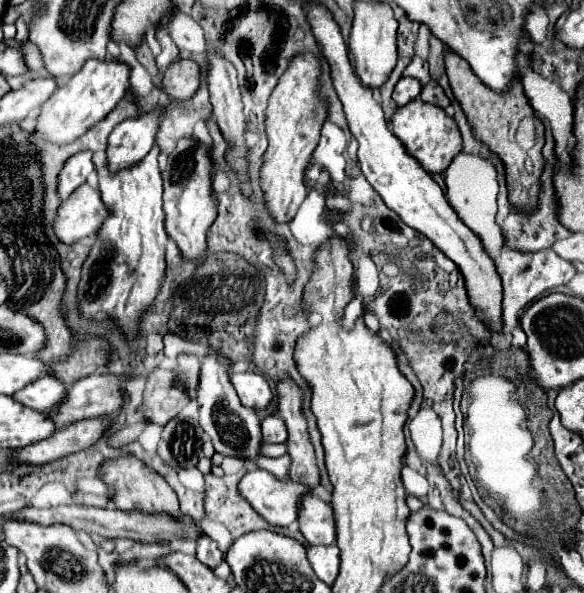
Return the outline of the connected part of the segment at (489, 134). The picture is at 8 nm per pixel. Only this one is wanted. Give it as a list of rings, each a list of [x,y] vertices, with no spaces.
[[[449,50],[445,54],[445,68],[447,68],[447,76],[453,88],[455,98],[459,100],[461,108],[465,110],[469,124],[475,130],[475,136],[479,140],[483,140],[485,144],[491,146],[491,150],[505,162],[507,168],[507,188],[509,188],[509,200],[513,204],[517,204],[517,208],[523,208],[525,212],[533,210],[537,204],[537,192],[539,192],[539,176],[543,172],[543,156],[541,156],[541,148],[543,148],[543,124],[539,122],[539,118],[535,118],[535,136],[537,142],[531,150],[521,150],[521,146],[515,140],[515,132],[519,128],[519,122],[525,116],[535,116],[533,108],[529,106],[525,94],[523,94],[523,86],[521,80],[515,78],[509,88],[505,92],[497,92],[497,90],[489,90],[489,86],[485,86],[475,72],[469,68],[467,60],[463,60],[461,56],[457,56],[453,50]]]

